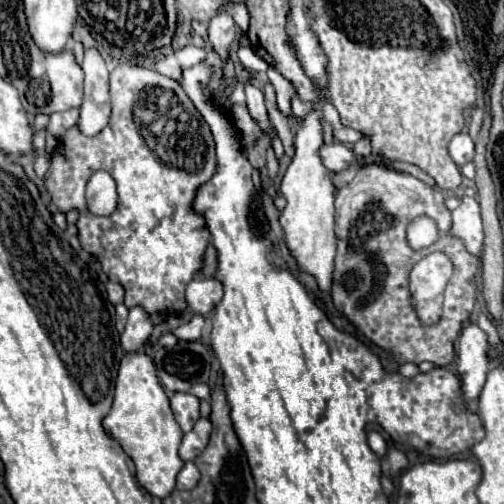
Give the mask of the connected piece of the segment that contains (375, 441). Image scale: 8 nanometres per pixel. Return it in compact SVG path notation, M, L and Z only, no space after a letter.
M370 431L370 433L368 433L368 447L370 447L376 455L380 455L380 457L382 457L382 455L386 453L386 449L388 449L384 437L382 437L380 433L376 433L376 431Z

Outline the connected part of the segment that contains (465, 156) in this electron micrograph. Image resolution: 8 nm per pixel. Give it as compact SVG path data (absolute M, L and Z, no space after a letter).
M462 131L452 137L448 151L450 151L450 157L456 161L456 165L464 165L474 159L474 141L466 131Z

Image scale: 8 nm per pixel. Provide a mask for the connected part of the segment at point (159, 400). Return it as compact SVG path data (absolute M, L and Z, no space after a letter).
M144 351L126 353L120 361L116 395L110 413L102 419L102 427L108 437L120 443L124 453L136 465L138 483L154 497L168 497L176 487L176 475L182 469L184 461L178 457L178 447L182 441L182 429L178 427L168 397L158 383L154 361Z

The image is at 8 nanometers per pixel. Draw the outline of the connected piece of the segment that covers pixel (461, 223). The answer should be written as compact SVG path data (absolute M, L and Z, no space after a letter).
M464 197L460 207L452 211L452 229L462 239L468 253L480 257L484 247L484 231L480 219L480 205L474 197Z

